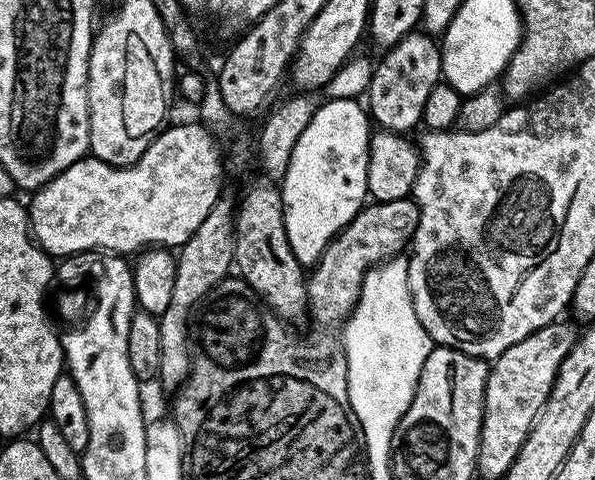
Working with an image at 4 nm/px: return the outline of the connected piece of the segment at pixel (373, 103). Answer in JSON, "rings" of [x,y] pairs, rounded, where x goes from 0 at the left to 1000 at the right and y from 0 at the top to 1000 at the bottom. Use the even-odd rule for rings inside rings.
{"rings":[[[692,67],[645,113],[650,115],[632,133],[624,154],[624,181],[617,188],[624,206],[613,213],[615,227],[632,265],[691,275],[684,271],[709,256],[714,208],[741,167],[745,115],[739,90],[716,67]]]}

